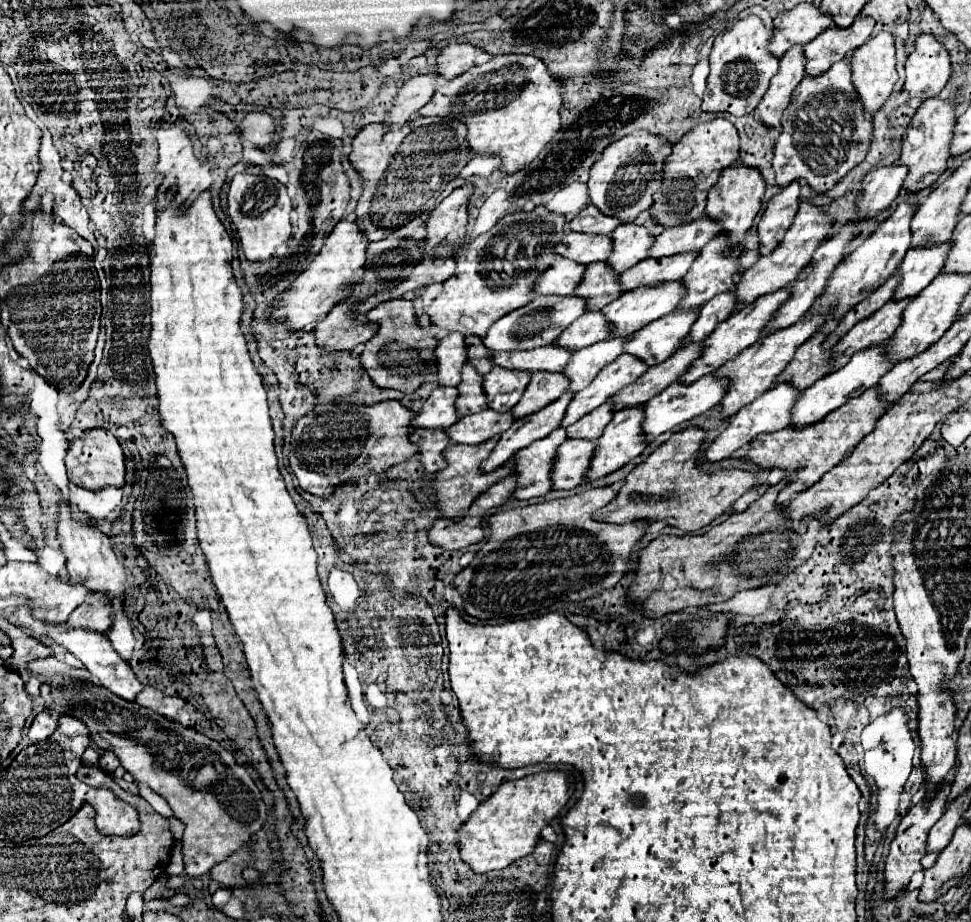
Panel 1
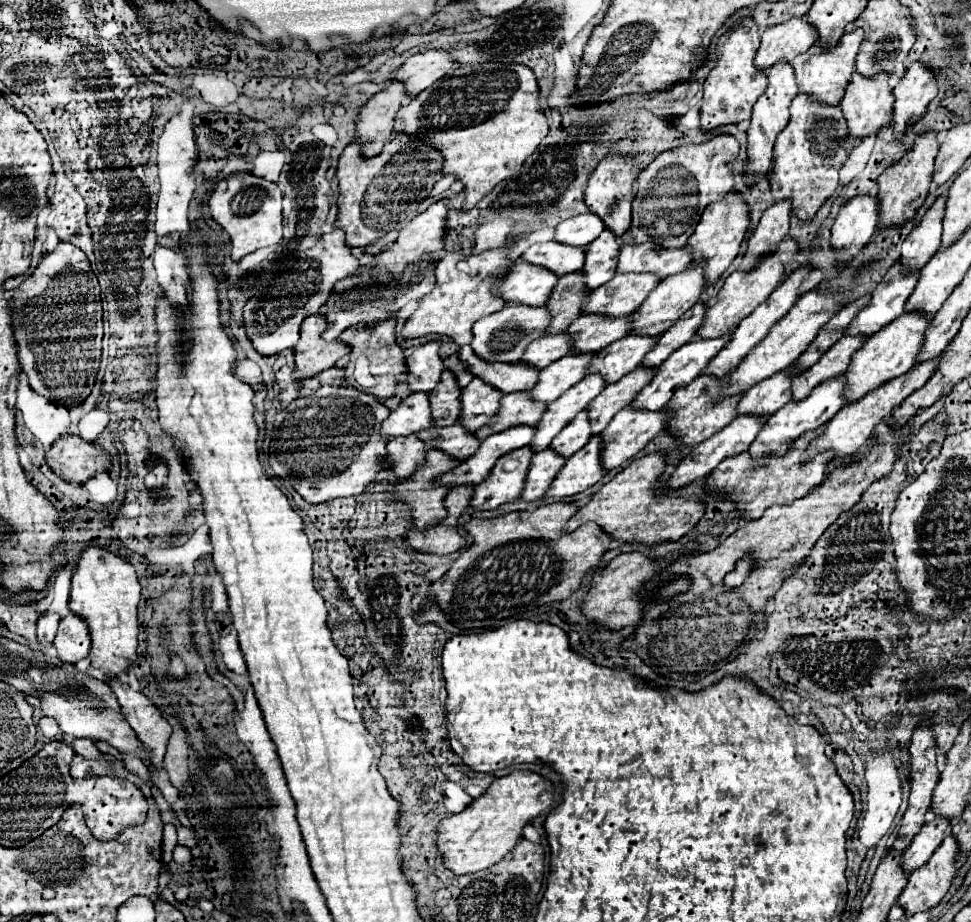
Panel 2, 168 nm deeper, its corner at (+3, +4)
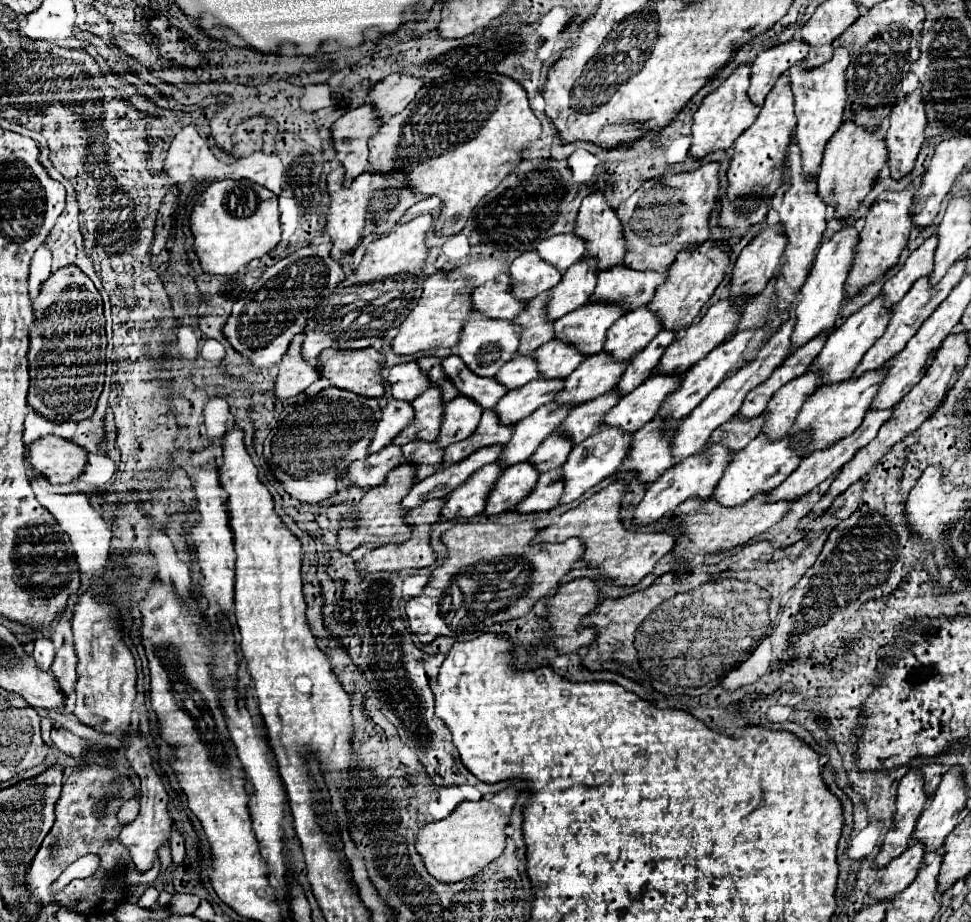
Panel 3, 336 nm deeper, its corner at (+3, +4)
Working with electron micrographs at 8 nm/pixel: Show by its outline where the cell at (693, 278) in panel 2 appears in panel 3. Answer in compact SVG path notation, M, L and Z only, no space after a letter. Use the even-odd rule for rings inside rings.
M641 305L633 311L627 311L619 321L615 321L615 325L611 325L603 349L611 351L613 357L633 357L645 349L661 329L661 317L651 311L649 305Z

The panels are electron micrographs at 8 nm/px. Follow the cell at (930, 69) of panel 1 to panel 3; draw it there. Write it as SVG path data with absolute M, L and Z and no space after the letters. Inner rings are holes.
M921 89L909 93L891 109L885 143L889 149L889 169L893 179L899 179L913 169L913 163L925 139L925 125L927 115Z

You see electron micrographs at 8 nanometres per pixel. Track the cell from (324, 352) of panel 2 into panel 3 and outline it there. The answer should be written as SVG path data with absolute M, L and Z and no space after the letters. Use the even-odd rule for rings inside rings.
M305 333L295 335L295 341L291 341L291 349L287 349L281 363L277 365L275 395L279 399L289 399L293 395L299 395L319 379L319 371L315 369L315 365L303 359L303 353L301 353L303 339L305 339Z

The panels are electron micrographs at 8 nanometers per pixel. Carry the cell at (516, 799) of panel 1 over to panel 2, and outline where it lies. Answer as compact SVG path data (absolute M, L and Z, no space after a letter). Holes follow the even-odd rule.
M513 771L501 779L495 779L491 787L479 797L473 799L471 805L467 805L461 813L445 817L439 827L437 827L437 849L443 855L443 865L453 871L455 875L467 875L467 873L477 873L483 869L489 869L491 865L499 863L521 839L521 829L541 811L545 811L553 801L553 787L549 781L545 781L541 775L531 773L531 771Z

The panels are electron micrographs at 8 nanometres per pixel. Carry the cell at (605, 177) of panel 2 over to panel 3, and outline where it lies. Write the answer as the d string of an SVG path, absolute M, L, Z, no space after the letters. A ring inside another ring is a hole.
M597 189L583 197L575 231L587 241L585 255L599 259L599 271L615 265L615 261L623 261L627 241L621 221L603 191Z

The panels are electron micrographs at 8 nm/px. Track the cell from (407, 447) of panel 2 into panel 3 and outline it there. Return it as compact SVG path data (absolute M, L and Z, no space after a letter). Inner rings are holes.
M387 445L385 449L371 453L365 461L353 461L347 469L349 483L357 487L377 487L387 479L389 471L395 469L401 459L401 445Z

